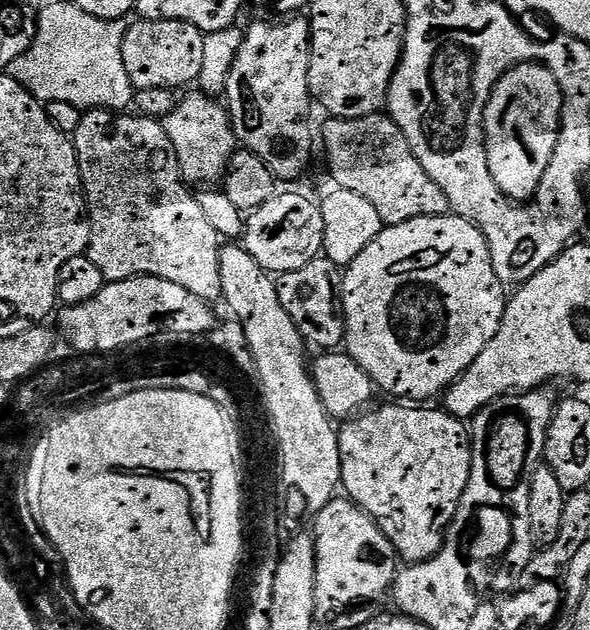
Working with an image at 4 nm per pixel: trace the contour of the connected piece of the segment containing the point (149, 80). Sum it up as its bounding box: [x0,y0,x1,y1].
[122,18,205,90]

